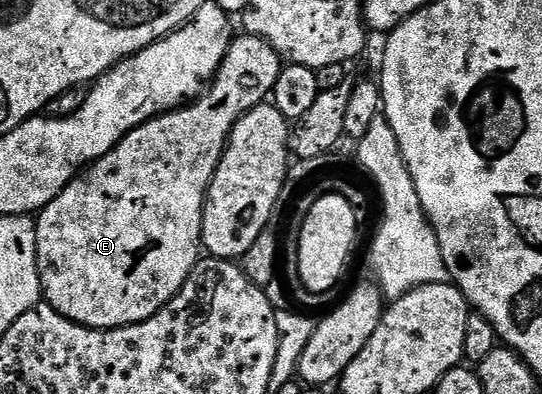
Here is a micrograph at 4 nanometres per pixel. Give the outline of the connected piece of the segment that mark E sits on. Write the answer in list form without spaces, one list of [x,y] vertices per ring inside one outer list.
[[[239,34],[231,42],[228,53],[211,81],[210,86],[198,96],[197,99],[178,108],[177,111],[168,111],[165,115],[157,115],[146,123],[141,123],[136,129],[132,129],[122,140],[120,140],[108,154],[100,157],[97,161],[89,164],[78,176],[72,180],[67,187],[61,191],[52,202],[41,211],[36,219],[36,253],[38,254],[38,276],[42,282],[42,299],[56,309],[56,313],[63,315],[68,321],[79,323],[85,327],[91,327],[97,331],[107,331],[113,327],[127,327],[133,323],[144,321],[155,315],[188,281],[192,269],[198,264],[203,254],[202,245],[202,210],[206,204],[206,191],[210,187],[212,177],[220,165],[220,157],[226,148],[226,142],[230,140],[232,129],[236,121],[245,111],[251,111],[263,102],[264,97],[269,96],[276,85],[276,77],[280,77],[284,61],[264,41],[255,35]]]

